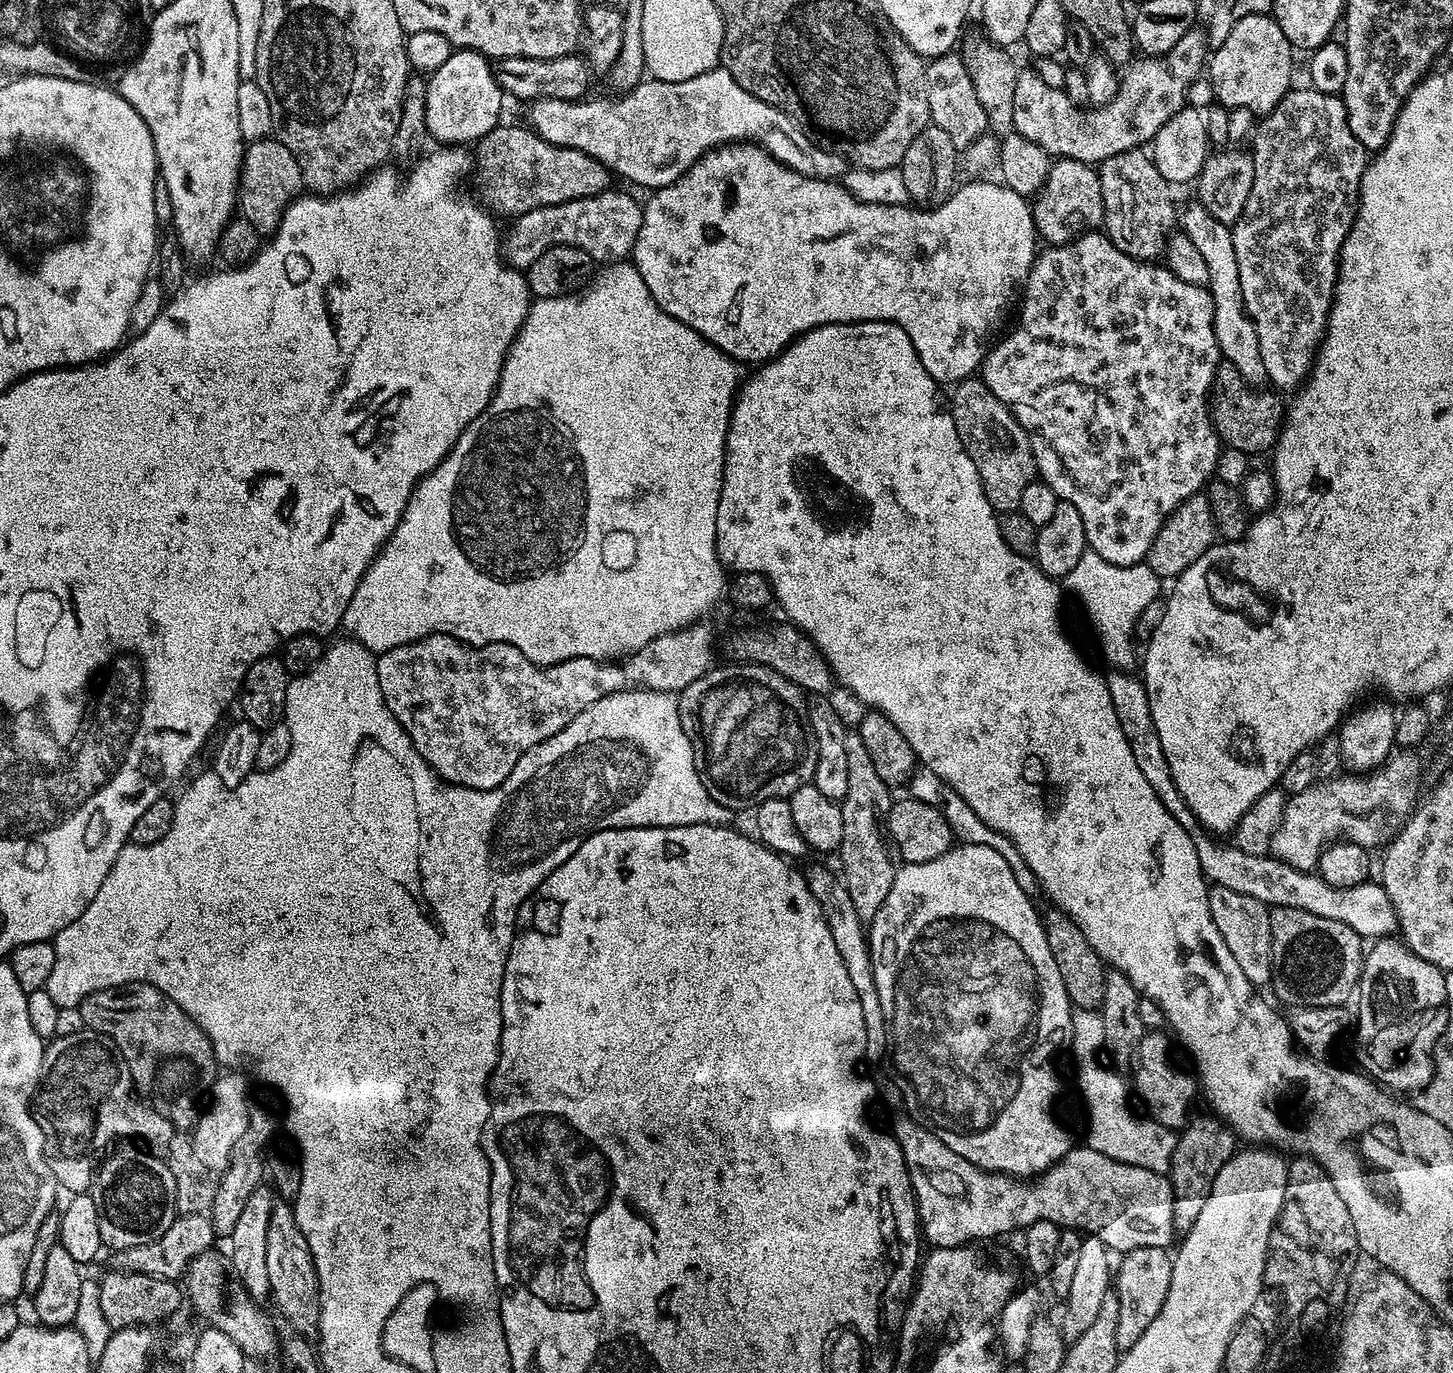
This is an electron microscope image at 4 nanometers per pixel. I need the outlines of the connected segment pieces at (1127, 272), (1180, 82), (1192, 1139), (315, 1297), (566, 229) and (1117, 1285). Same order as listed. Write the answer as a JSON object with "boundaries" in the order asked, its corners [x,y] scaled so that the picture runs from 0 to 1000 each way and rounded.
{"boundaries":[[[[752,168],[741,172],[735,178],[719,180],[708,197],[708,202],[703,210],[704,216],[705,222],[702,224],[702,234],[700,235],[699,240],[692,248],[686,247],[677,261],[677,280],[696,299],[699,307],[708,315],[715,349],[719,350],[727,361],[736,366],[739,371],[745,374],[749,399],[767,412],[780,412],[789,406],[794,392],[800,386],[805,374],[811,367],[816,366],[816,363],[824,361],[835,349],[837,337],[841,331],[841,321],[834,309],[834,303],[831,301],[831,285],[834,283],[834,276],[841,261],[840,251],[836,246],[834,213],[828,207],[815,205],[800,192],[781,189],[780,186],[773,184],[771,178],[765,176],[765,172],[759,168]]],[[[822,19],[816,22],[813,28],[811,28],[808,36],[799,41],[787,41],[776,47],[774,52],[776,53],[771,55],[771,65],[769,66],[768,71],[764,74],[749,79],[738,74],[732,64],[720,63],[719,58],[712,51],[703,52],[699,56],[699,66],[701,68],[698,71],[698,92],[700,96],[709,101],[709,103],[714,103],[714,106],[717,106],[717,109],[720,109],[722,114],[744,117],[748,119],[756,121],[767,112],[777,111],[778,108],[785,108],[794,103],[797,95],[800,94],[808,83],[816,79],[817,73],[815,72],[818,70],[818,63],[822,60],[825,52],[827,55],[829,52],[832,41],[831,26],[828,20]]],[[[836,812],[826,813],[820,816],[811,825],[812,831],[809,831],[809,842],[805,845],[807,854],[805,859],[807,861],[807,869],[808,870],[808,893],[810,898],[818,897],[825,890],[825,884],[827,882],[827,878],[830,878],[830,873],[834,866],[836,858],[838,852],[844,845],[847,845],[851,838],[851,828],[847,822],[842,816]]],[[[194,875],[191,876],[186,886],[185,908],[183,908],[183,920],[185,928],[185,940],[187,948],[189,948],[195,957],[198,960],[202,969],[210,975],[217,974],[220,967],[220,935],[217,932],[217,923],[213,908],[208,899],[204,889],[203,882]]],[[[424,139],[402,143],[400,146],[365,153],[354,158],[353,163],[355,164],[348,169],[345,178],[349,192],[356,197],[362,197],[374,184],[385,178],[403,182],[408,191],[427,191],[434,187],[436,176],[443,164],[443,152],[441,146]]],[[[789,908],[773,913],[770,918],[771,924],[769,923],[767,926],[767,940],[769,945],[768,981],[773,983],[780,980],[780,977],[789,972],[789,966],[797,960],[797,954],[800,954],[800,948],[802,948],[805,940],[807,915],[800,909]]]]}

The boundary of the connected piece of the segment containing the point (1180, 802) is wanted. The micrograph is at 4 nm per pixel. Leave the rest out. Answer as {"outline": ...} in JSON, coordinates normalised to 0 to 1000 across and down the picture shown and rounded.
{"outline":[[[765,488],[763,490],[761,495],[767,511],[767,520],[769,520],[769,529],[772,529],[772,535],[775,535],[775,540],[778,540],[778,549],[780,549],[780,555],[783,555],[783,561],[786,561],[789,570],[794,572],[794,578],[797,578],[802,590],[808,593],[813,605],[819,607],[822,613],[822,619],[825,619],[825,628],[829,635],[829,641],[834,644],[844,645],[846,648],[852,648],[852,651],[860,651],[860,654],[866,654],[866,657],[875,661],[893,661],[899,663],[902,666],[907,666],[907,669],[915,669],[918,672],[924,672],[940,685],[950,684],[963,677],[959,657],[954,651],[953,645],[948,642],[942,641],[935,645],[926,647],[915,645],[915,642],[913,642],[905,634],[897,635],[875,622],[869,623],[859,622],[848,613],[839,615],[837,613],[839,611],[823,597],[816,587],[813,578],[811,578],[811,572],[805,564],[802,549],[800,549],[800,540],[797,540],[797,535],[794,532],[790,504],[787,501],[787,495],[776,488]]]}

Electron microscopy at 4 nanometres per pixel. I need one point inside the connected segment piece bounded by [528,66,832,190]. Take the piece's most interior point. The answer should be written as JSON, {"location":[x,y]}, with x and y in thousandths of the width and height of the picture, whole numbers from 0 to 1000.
{"location":[449,98]}

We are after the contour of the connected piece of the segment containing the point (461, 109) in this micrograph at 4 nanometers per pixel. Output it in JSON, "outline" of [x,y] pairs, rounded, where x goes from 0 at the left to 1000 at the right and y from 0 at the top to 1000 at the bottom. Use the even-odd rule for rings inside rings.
{"outline":[[[317,35],[312,36],[310,42],[307,42],[307,45],[304,45],[304,48],[301,48],[301,51],[294,56],[293,92],[298,103],[303,102],[300,103],[308,106],[324,106],[343,91],[347,66],[337,47],[338,44],[332,38]]]}

